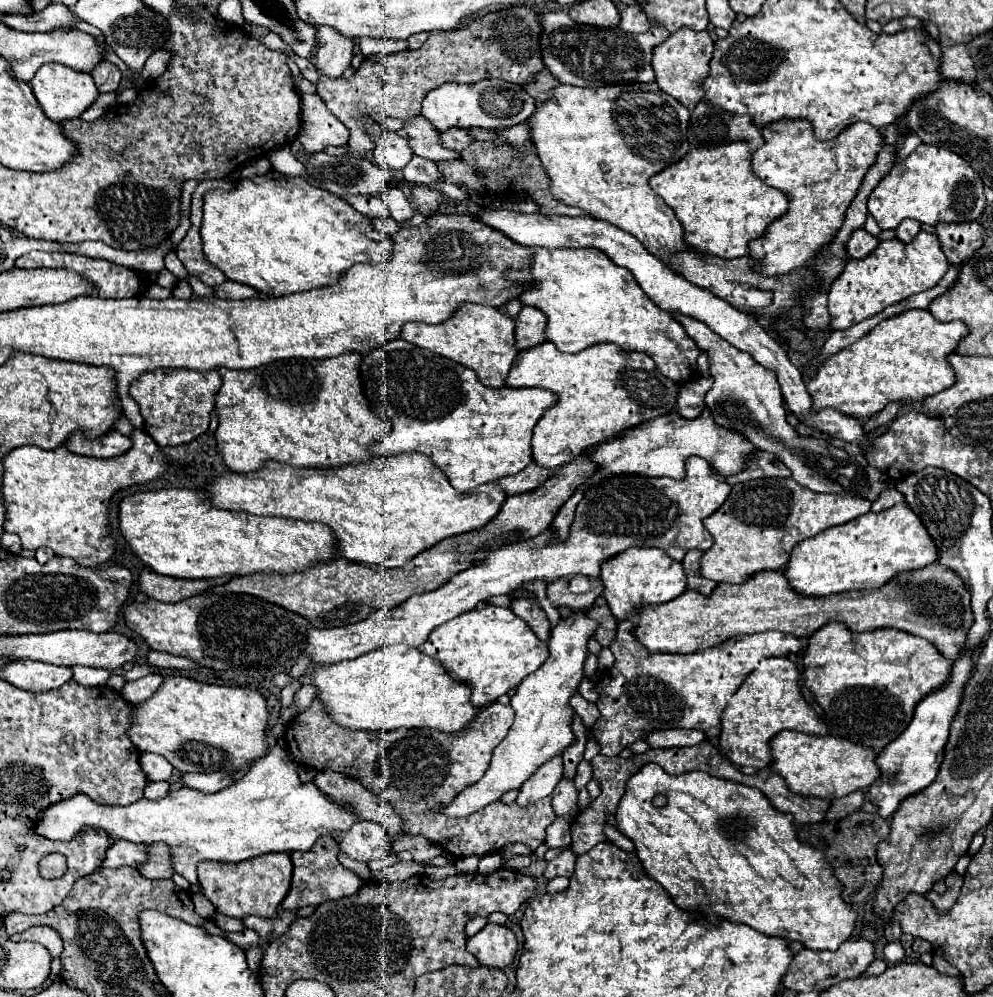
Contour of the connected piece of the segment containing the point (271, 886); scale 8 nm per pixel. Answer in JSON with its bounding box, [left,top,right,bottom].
[197,852,293,918]

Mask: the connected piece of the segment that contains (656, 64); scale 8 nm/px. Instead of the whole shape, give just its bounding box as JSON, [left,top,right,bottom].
[653,28,713,110]

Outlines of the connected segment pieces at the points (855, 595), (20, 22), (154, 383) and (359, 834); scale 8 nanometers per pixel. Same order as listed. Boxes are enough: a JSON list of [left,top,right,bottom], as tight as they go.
[[631,564,973,660],[1,4,93,34],[129,368,221,446],[339,820,393,862]]

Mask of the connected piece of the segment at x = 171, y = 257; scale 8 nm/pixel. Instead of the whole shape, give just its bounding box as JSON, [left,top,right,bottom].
[165,252,189,280]

